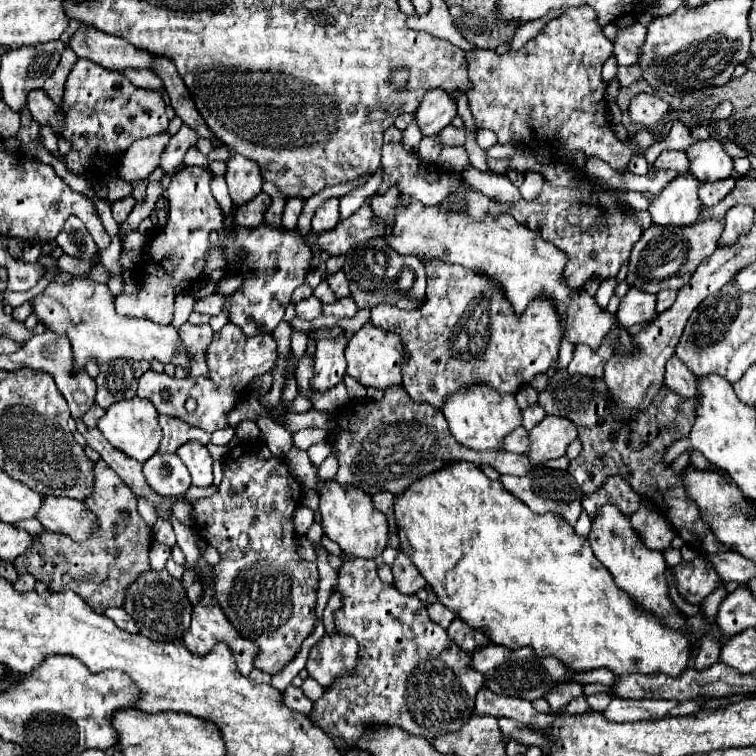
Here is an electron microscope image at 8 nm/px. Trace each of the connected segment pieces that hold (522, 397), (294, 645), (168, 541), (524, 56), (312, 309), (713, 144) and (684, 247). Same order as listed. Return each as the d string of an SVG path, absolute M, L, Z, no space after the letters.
M528 384L528 386L522 386L518 392L516 392L516 400L518 400L518 406L524 410L528 408L530 404L536 404L536 398L538 398L538 392Z
M264 440L238 442L224 460L224 478L218 490L210 498L200 498L192 504L196 516L198 534L220 552L220 562L212 566L214 574L214 598L230 624L248 640L256 642L260 652L254 658L254 668L276 674L280 672L300 650L304 638L316 624L316 590L318 568L304 562L294 548L294 524L292 512L298 506L302 488L290 474L284 458L276 458Z
M158 518L156 524L152 526L152 532L154 532L154 540L156 542L162 542L166 546L174 546L176 544L176 536L174 536L174 530L172 530L172 524L164 518Z
M582 4L578 8L568 8L560 18L546 24L540 34L524 44L518 52L506 52L498 54L496 50L480 50L474 48L466 52L466 64L468 64L468 78L472 88L468 90L470 110L478 128L496 128L498 142L520 142L524 146L534 146L538 150L546 150L546 156L552 156L552 150L556 146L564 146L568 152L582 150L586 156L600 156L604 162L608 162L612 168L626 168L630 158L634 156L630 144L636 144L640 148L638 154L644 154L648 146L652 146L654 132L640 130L636 132L628 142L622 142L614 136L611 124L604 116L606 98L604 98L604 84L600 78L602 62L612 56L612 40L608 40L602 34L602 28L596 20L596 12Z
M310 296L296 304L296 316L302 320L314 320L322 314L322 302L316 296Z
M716 138L700 140L686 150L690 158L690 172L700 182L718 182L732 176L734 164L724 146Z
M700 218L698 222L690 226L658 226L652 224L644 234L642 240L634 244L630 264L628 264L628 276L626 282L632 288L654 292L658 294L664 288L676 288L680 290L692 274L696 272L698 264L712 256L712 252L718 248L718 240L724 232L724 218Z

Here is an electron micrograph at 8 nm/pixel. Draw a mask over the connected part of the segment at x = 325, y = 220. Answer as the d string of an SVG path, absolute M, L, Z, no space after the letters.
M330 198L326 200L316 212L314 212L314 218L312 218L312 230L318 234L318 232L328 232L332 230L338 220L340 220L340 212L338 212L338 198Z

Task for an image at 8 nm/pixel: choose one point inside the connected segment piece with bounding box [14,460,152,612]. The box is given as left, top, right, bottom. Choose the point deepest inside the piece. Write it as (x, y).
(98, 569)

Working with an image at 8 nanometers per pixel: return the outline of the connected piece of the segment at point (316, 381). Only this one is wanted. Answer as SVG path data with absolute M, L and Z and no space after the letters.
M322 338L320 344L316 344L314 360L316 360L316 372L312 378L312 388L318 392L326 392L334 388L338 382L342 382L346 374L346 360L344 360L344 346L348 338Z

